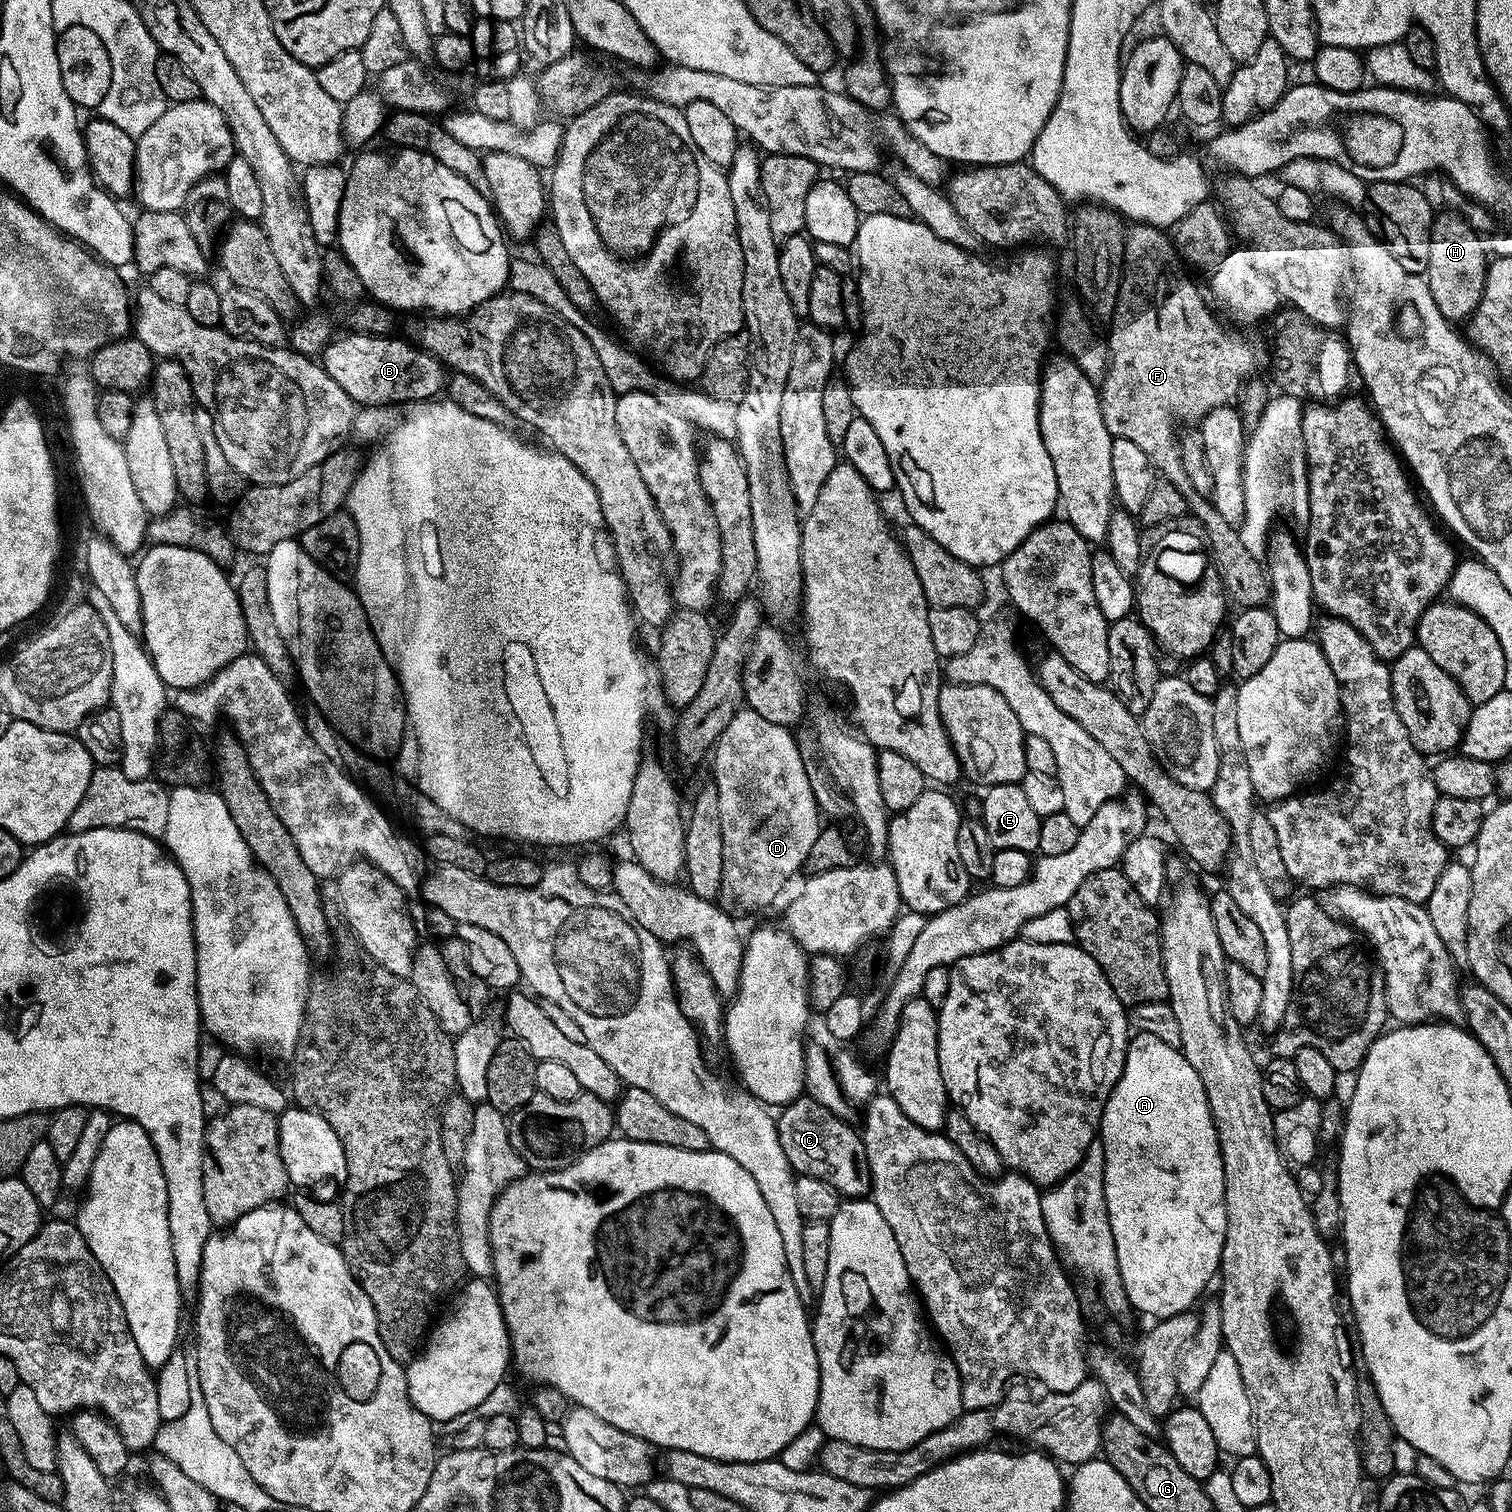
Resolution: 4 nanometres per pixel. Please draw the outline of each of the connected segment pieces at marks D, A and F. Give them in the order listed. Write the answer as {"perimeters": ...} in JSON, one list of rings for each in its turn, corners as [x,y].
{"perimeters":[[[[744,706],[734,714],[734,718],[730,718],[730,726],[726,726],[726,730],[722,730],[719,740],[716,741],[715,749],[711,753],[711,759],[713,776],[711,779],[718,790],[718,810],[722,818],[722,882],[720,883],[718,903],[729,914],[756,912],[759,908],[768,908],[779,898],[780,891],[788,884],[788,879],[796,871],[800,872],[805,867],[810,848],[814,845],[815,839],[818,838],[822,829],[820,805],[814,798],[810,778],[806,778],[806,766],[802,762],[802,754],[796,745],[796,737],[785,725],[766,722],[766,718],[762,718],[762,714],[758,714],[753,708]]],[[[1146,1032],[1133,1035],[1129,1039],[1128,1053],[1124,1056],[1124,1069],[1114,1090],[1108,1095],[1108,1102],[1100,1119],[1098,1138],[1104,1147],[1104,1189],[1110,1214],[1110,1230],[1114,1230],[1114,1250],[1118,1250],[1118,1270],[1122,1274],[1122,1286],[1128,1295],[1129,1305],[1152,1316],[1151,1318],[1163,1318],[1189,1311],[1193,1307],[1192,1303],[1203,1294],[1204,1287],[1211,1282],[1212,1275],[1215,1277],[1220,1271],[1222,1246],[1226,1238],[1226,1186],[1220,1143],[1216,1137],[1216,1127],[1212,1125],[1208,1099],[1194,1066],[1190,1066],[1180,1048],[1171,1048],[1154,1034]]],[[[1133,223],[1127,229],[1120,289],[1116,309],[1110,319],[1112,329],[1106,335],[1108,370],[1099,385],[1102,418],[1106,422],[1106,430],[1110,430],[1114,438],[1121,436],[1135,442],[1150,458],[1157,473],[1184,495],[1188,512],[1199,518],[1206,540],[1208,535],[1212,565],[1218,570],[1227,599],[1231,603],[1233,600],[1241,609],[1262,608],[1269,603],[1272,595],[1272,585],[1265,565],[1254,558],[1254,554],[1246,551],[1237,525],[1226,522],[1226,518],[1218,514],[1209,497],[1198,494],[1191,488],[1182,466],[1176,423],[1179,420],[1199,422],[1206,414],[1210,414],[1210,410],[1231,405],[1244,391],[1245,384],[1259,373],[1256,371],[1263,364],[1265,367],[1269,363],[1270,352],[1269,349],[1264,349],[1262,341],[1251,340],[1244,333],[1247,331],[1236,326],[1229,327],[1219,315],[1216,317],[1208,309],[1199,286],[1188,277],[1187,271],[1189,269],[1180,259],[1173,237],[1165,229],[1138,223]]]]}

